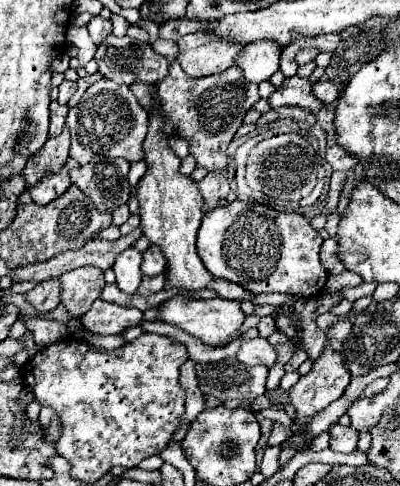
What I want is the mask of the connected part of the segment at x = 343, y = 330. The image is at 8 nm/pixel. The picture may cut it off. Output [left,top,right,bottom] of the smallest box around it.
[327,319,351,341]

